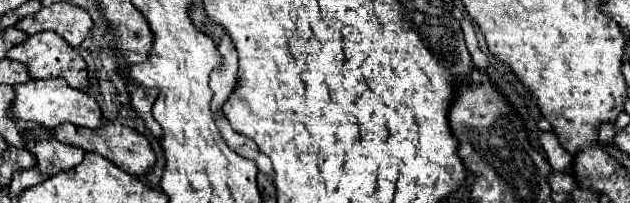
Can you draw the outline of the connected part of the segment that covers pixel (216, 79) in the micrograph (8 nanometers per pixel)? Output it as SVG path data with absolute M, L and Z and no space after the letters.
M228 34L222 36L222 40L218 44L218 52L222 56L222 68L214 70L210 76L210 88L214 92L214 98L212 98L214 114L220 114L222 104L232 94L232 88L236 84L236 74L238 74L238 54L236 54L236 48Z

